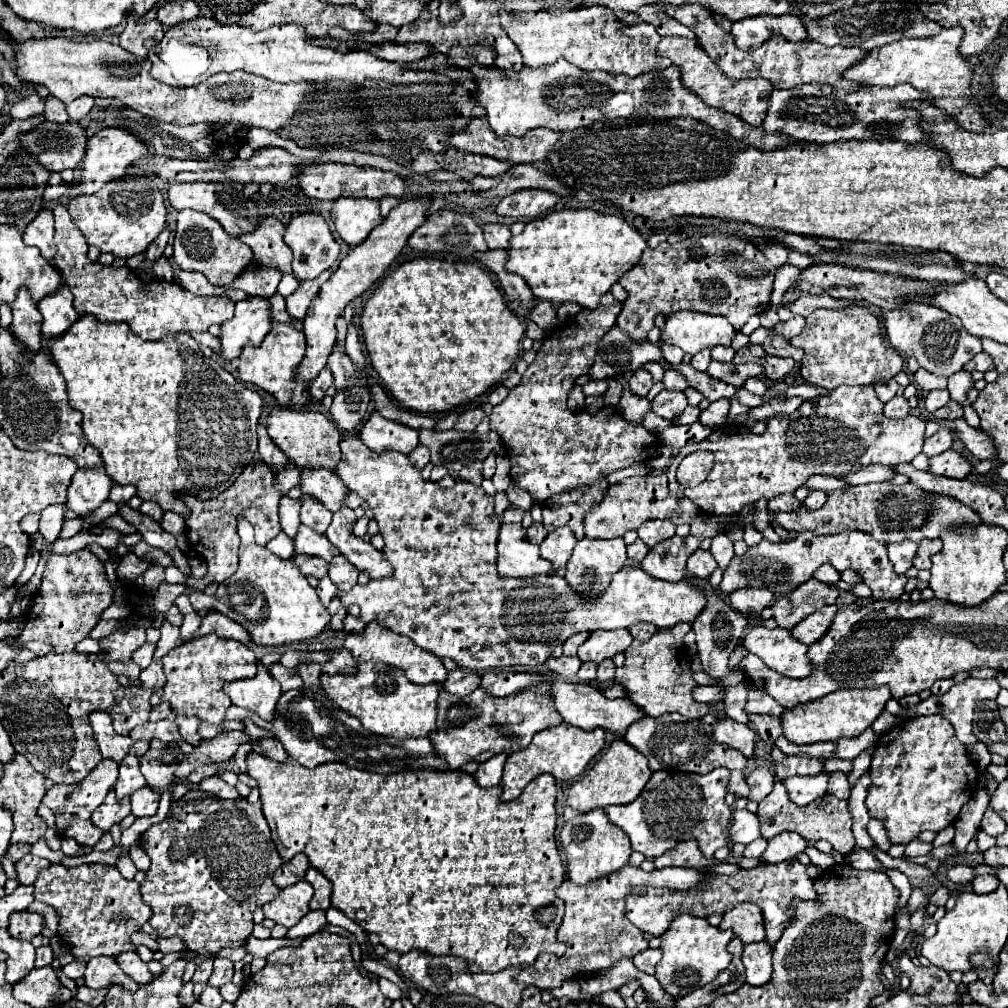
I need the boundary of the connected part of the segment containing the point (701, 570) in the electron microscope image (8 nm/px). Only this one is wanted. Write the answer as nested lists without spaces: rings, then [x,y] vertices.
[[[696,549],[696,551],[688,557],[688,565],[686,565],[686,569],[688,569],[690,575],[708,579],[708,575],[716,569],[716,561],[714,561],[714,557],[712,557],[710,551]]]

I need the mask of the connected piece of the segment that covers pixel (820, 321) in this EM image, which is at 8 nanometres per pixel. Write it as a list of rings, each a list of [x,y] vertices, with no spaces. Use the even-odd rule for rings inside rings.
[[[852,305],[844,311],[816,309],[806,317],[804,331],[790,343],[804,349],[804,357],[800,361],[800,373],[804,381],[824,389],[834,389],[842,384],[876,385],[892,379],[904,367],[904,359],[896,349],[892,349],[880,331],[876,311],[864,305]]]

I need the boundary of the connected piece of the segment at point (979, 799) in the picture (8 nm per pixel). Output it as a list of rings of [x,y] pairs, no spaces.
[[[976,791],[972,801],[968,805],[964,805],[964,809],[960,811],[960,815],[954,823],[955,837],[952,841],[952,845],[956,847],[956,851],[960,855],[966,853],[966,846],[980,826],[980,819],[984,815],[986,805],[988,805],[988,795],[982,791]]]

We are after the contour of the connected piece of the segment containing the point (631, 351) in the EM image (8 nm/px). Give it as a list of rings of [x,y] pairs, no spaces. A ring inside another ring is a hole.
[[[614,327],[610,333],[602,337],[596,361],[588,375],[592,375],[592,379],[614,377],[622,375],[624,371],[636,371],[646,361],[658,361],[664,369],[670,367],[668,363],[664,363],[658,345],[652,345],[648,341],[634,343],[628,335],[620,333],[620,329]]]

